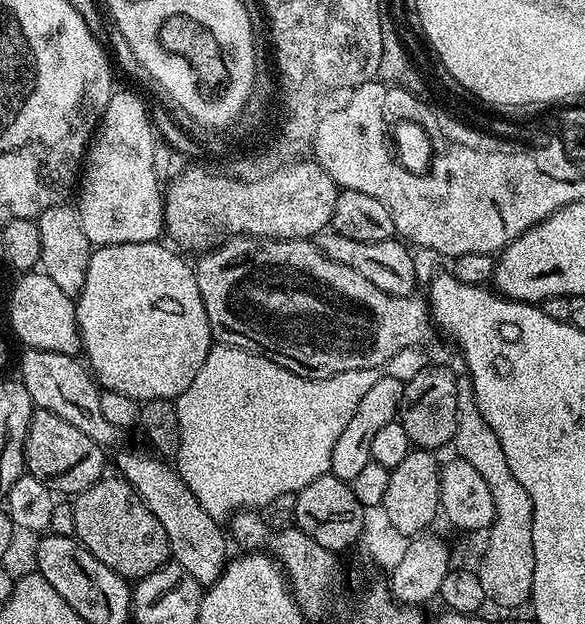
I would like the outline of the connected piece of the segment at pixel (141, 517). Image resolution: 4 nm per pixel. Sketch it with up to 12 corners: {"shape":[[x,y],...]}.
{"shape":[[123,478],[72,501],[76,539],[130,582],[170,563],[159,518]]}

